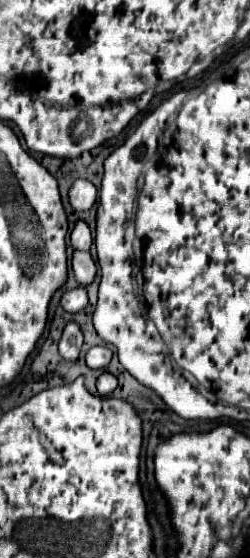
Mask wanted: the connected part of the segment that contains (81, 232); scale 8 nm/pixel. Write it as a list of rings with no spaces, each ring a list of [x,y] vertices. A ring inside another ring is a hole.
[[[76,220],[70,238],[72,238],[72,246],[76,250],[90,250],[90,246],[92,246],[92,234],[84,220]]]

